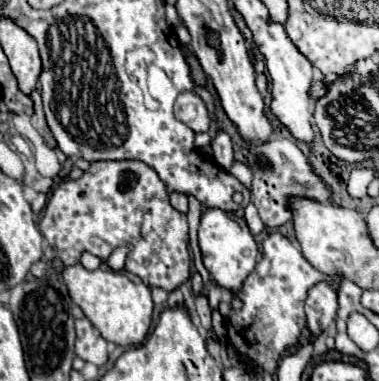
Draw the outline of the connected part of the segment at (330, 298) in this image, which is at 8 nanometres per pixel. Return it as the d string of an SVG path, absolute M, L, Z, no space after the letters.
M318 283L310 289L306 299L306 323L308 331L316 339L320 333L324 333L330 323L336 319L338 309L338 295L334 283Z

